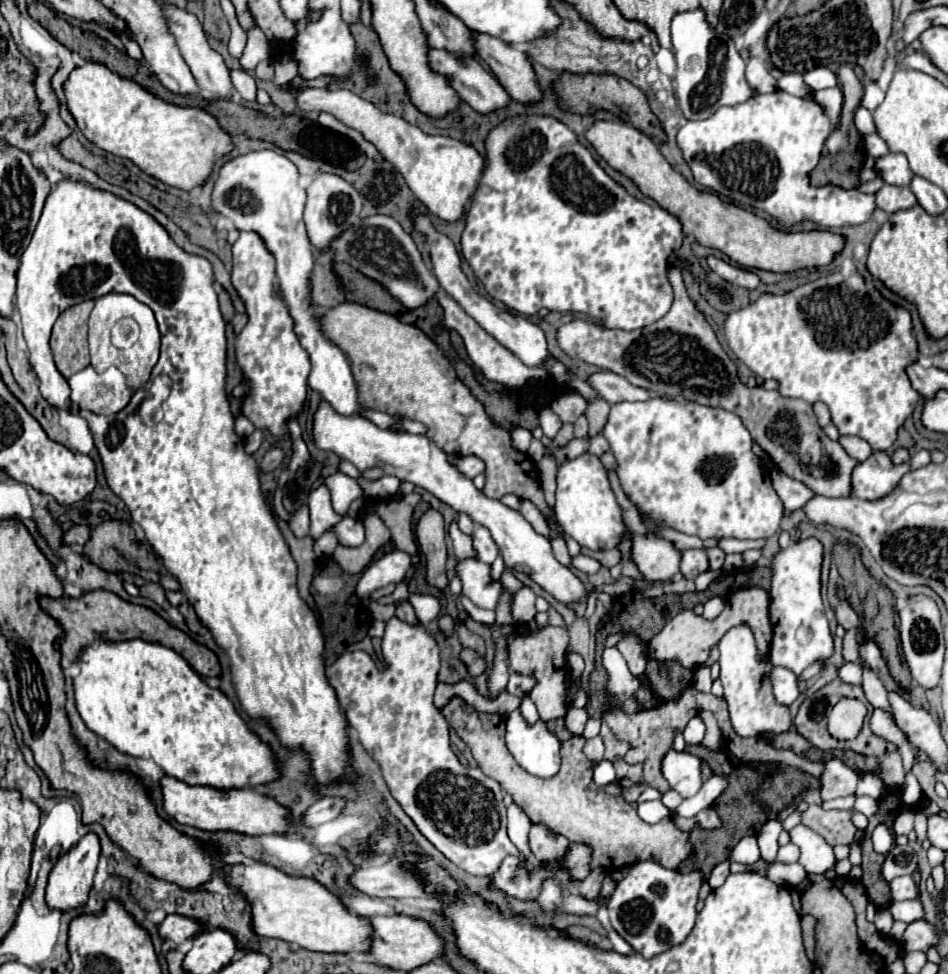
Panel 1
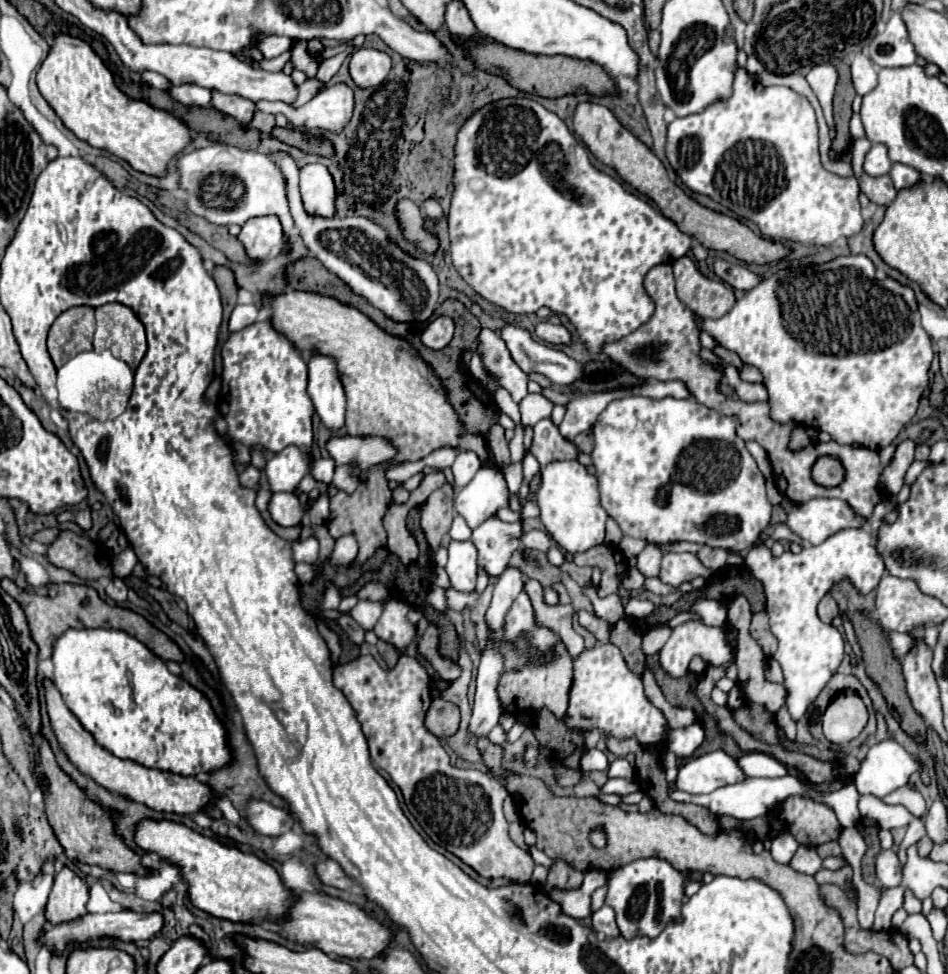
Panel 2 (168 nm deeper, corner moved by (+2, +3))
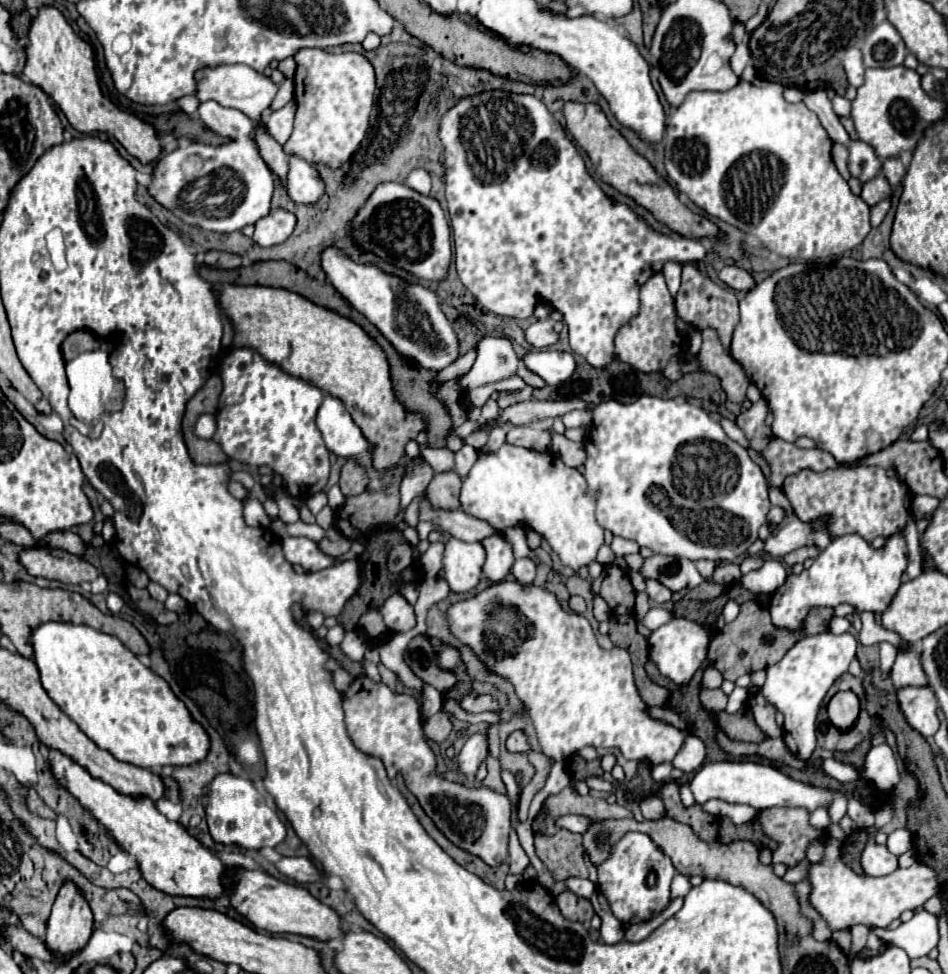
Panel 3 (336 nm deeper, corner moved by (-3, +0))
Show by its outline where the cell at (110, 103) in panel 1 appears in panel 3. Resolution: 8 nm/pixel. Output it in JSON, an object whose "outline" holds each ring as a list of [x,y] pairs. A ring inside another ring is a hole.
{"outline":[[[43,5],[39,13],[33,17],[29,33],[29,43],[25,45],[25,65],[23,65],[23,79],[39,85],[57,105],[63,109],[69,123],[81,131],[101,131],[111,133],[133,157],[141,163],[151,163],[161,153],[161,141],[155,135],[155,129],[131,113],[121,111],[115,107],[107,97],[103,97],[99,79],[95,75],[95,61],[93,49],[81,37],[77,37],[63,17],[61,11],[55,7]]]}

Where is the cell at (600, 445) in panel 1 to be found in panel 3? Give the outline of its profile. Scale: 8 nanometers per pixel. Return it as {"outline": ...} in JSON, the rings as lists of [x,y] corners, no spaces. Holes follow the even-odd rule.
{"outline":[[[521,425],[509,427],[507,443],[521,445],[535,451],[549,451],[551,449],[551,433],[547,429],[539,429],[535,425]]]}

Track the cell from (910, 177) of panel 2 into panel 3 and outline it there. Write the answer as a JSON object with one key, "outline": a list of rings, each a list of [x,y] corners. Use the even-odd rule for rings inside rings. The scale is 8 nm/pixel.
{"outline":[[[891,157],[891,159],[885,159],[881,163],[881,173],[887,177],[887,181],[893,187],[897,187],[903,181],[903,177],[905,177],[905,167],[903,167],[903,163],[897,157]]]}

